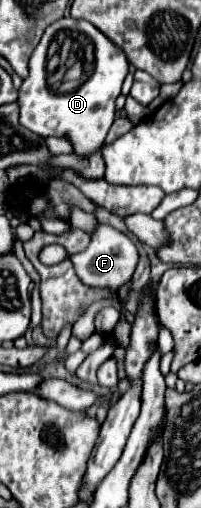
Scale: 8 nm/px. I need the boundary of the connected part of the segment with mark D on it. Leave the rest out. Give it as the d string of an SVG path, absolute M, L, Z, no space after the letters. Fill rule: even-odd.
M63 17L49 25L29 59L29 77L19 89L21 125L41 137L69 137L77 155L101 147L115 119L115 99L129 71L125 53L89 21ZM51 45L55 51L51 53ZM67 45L79 47L67 47ZM81 49L81 51L77 51Z

